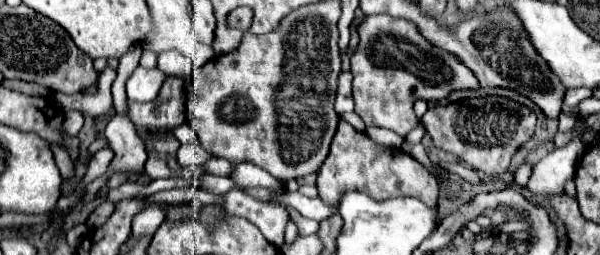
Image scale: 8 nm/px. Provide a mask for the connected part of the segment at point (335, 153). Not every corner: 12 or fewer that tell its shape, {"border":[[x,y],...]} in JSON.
{"border":[[341,121],[319,197],[415,197],[437,207],[431,171]]}

